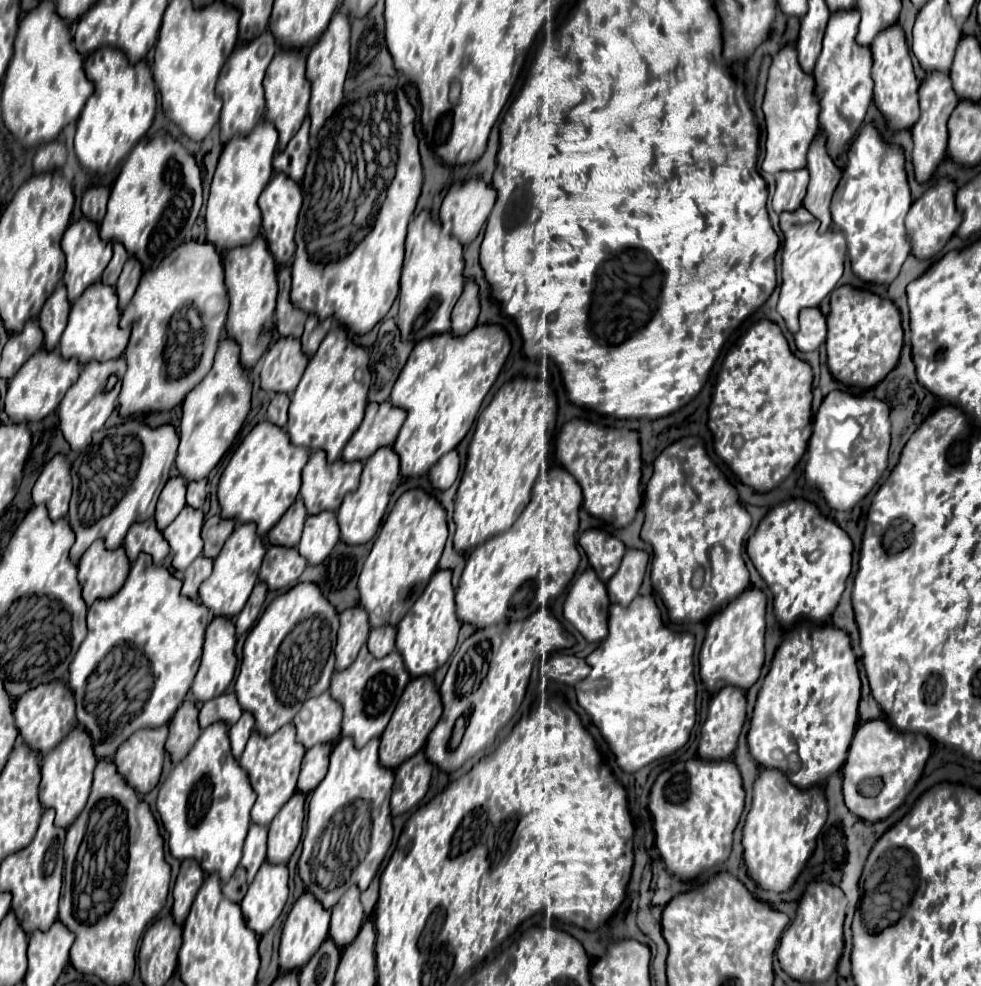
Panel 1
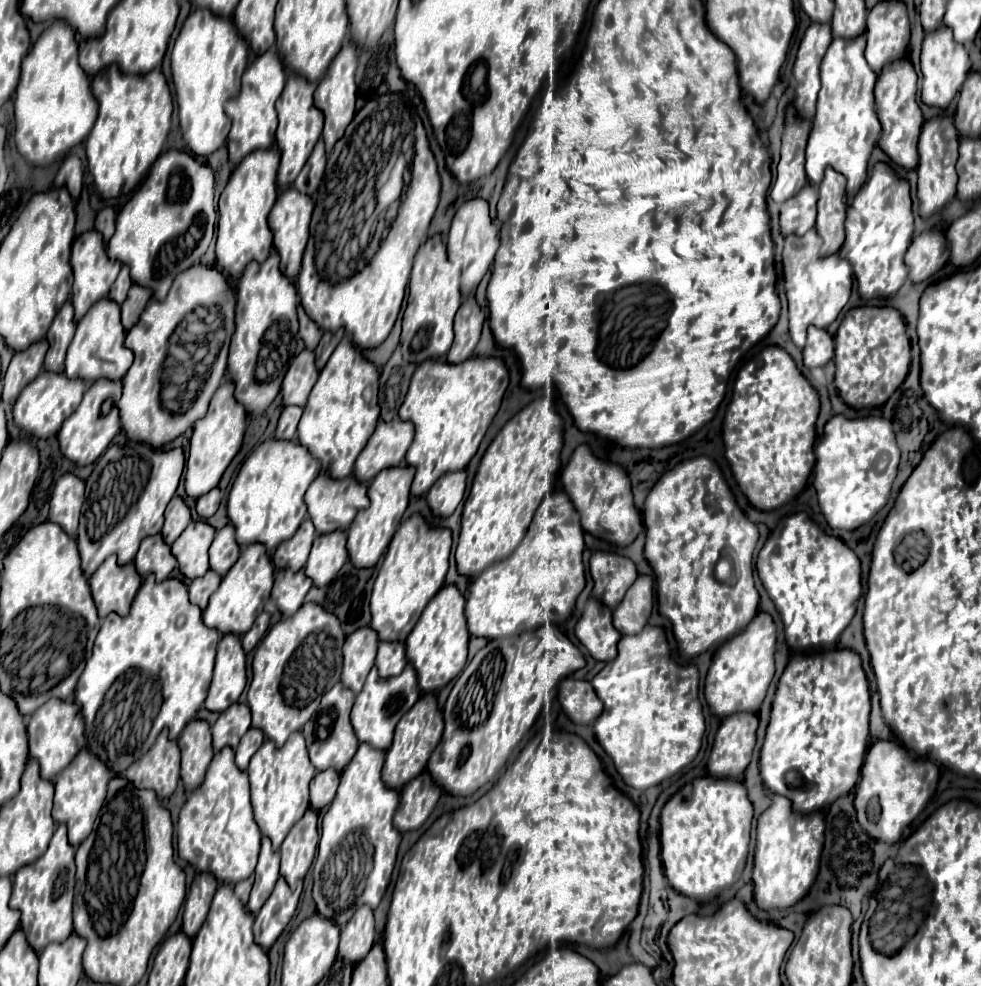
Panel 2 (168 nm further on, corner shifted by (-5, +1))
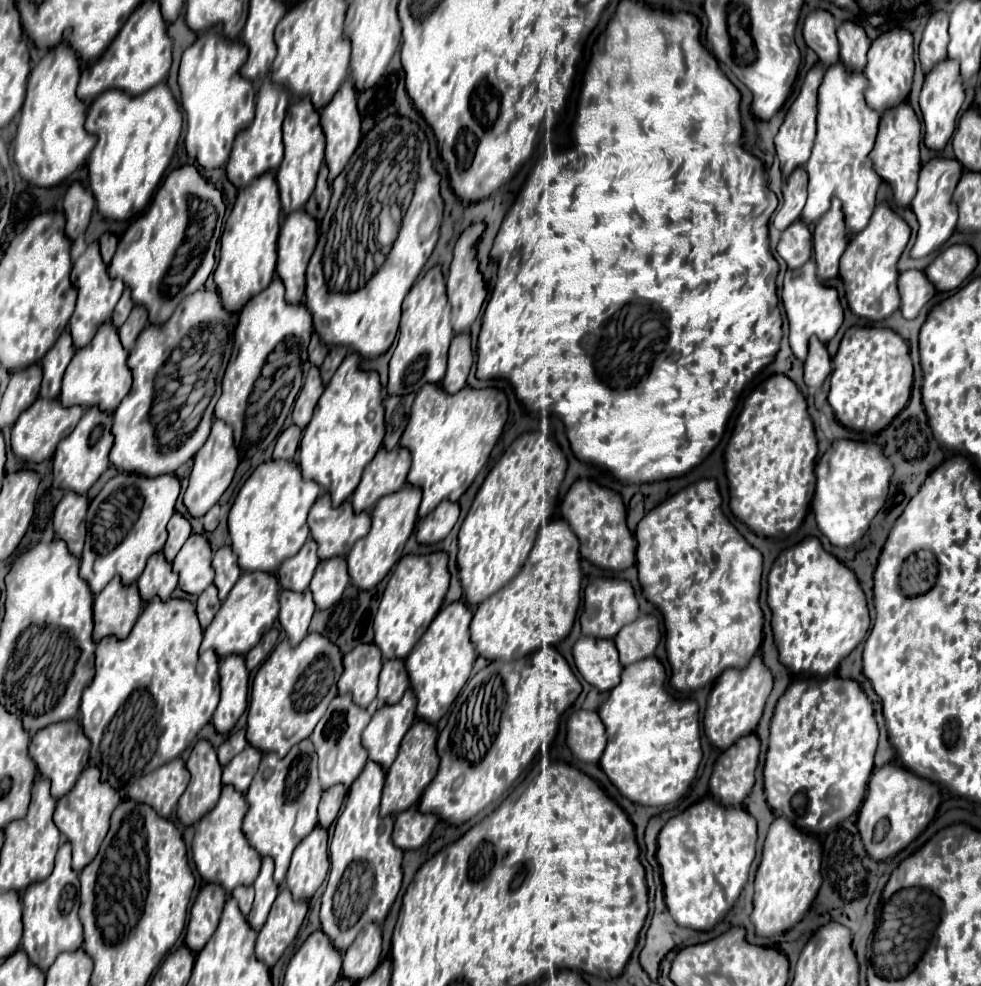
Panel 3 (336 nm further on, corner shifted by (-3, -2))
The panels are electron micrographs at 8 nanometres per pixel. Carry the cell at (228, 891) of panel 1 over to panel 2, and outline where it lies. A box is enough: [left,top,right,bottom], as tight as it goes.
[234,876,254,904]

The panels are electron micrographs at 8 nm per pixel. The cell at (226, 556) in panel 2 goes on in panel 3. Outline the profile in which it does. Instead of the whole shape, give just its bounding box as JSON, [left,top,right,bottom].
[212,547,242,601]

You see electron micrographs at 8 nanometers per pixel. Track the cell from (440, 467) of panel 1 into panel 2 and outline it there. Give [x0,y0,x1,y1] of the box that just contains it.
[426,470,466,516]

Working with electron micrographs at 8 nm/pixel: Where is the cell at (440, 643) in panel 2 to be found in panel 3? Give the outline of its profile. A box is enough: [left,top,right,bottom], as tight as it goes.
[406,601,476,725]

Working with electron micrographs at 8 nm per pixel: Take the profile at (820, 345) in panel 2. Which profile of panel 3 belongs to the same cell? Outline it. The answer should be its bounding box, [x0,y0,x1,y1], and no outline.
[804,337,832,389]

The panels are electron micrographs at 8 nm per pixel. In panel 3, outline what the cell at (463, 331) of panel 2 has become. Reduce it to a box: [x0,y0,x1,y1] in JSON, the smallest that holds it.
[442,333,472,393]

